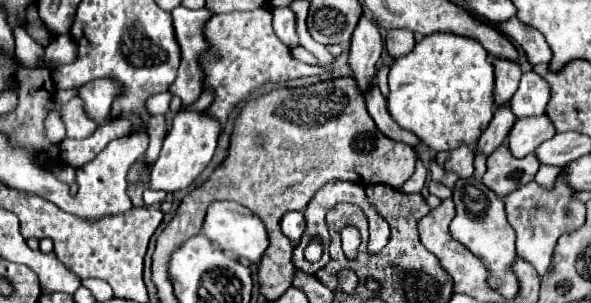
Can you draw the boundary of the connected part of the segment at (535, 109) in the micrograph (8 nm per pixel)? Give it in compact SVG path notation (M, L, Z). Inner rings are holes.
M529 70L523 74L521 84L519 84L517 92L513 94L509 106L517 118L541 116L547 108L549 96L551 96L549 82L541 74Z

